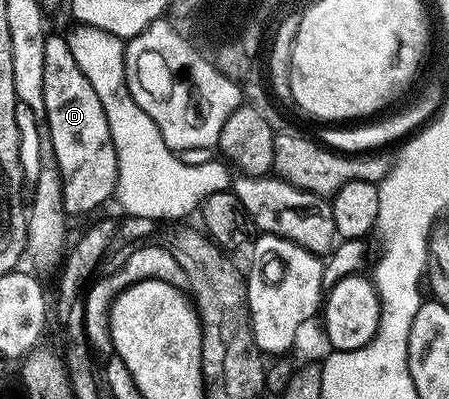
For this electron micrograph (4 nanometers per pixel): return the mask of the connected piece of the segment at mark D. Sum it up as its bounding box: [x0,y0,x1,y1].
[42,35,118,217]

